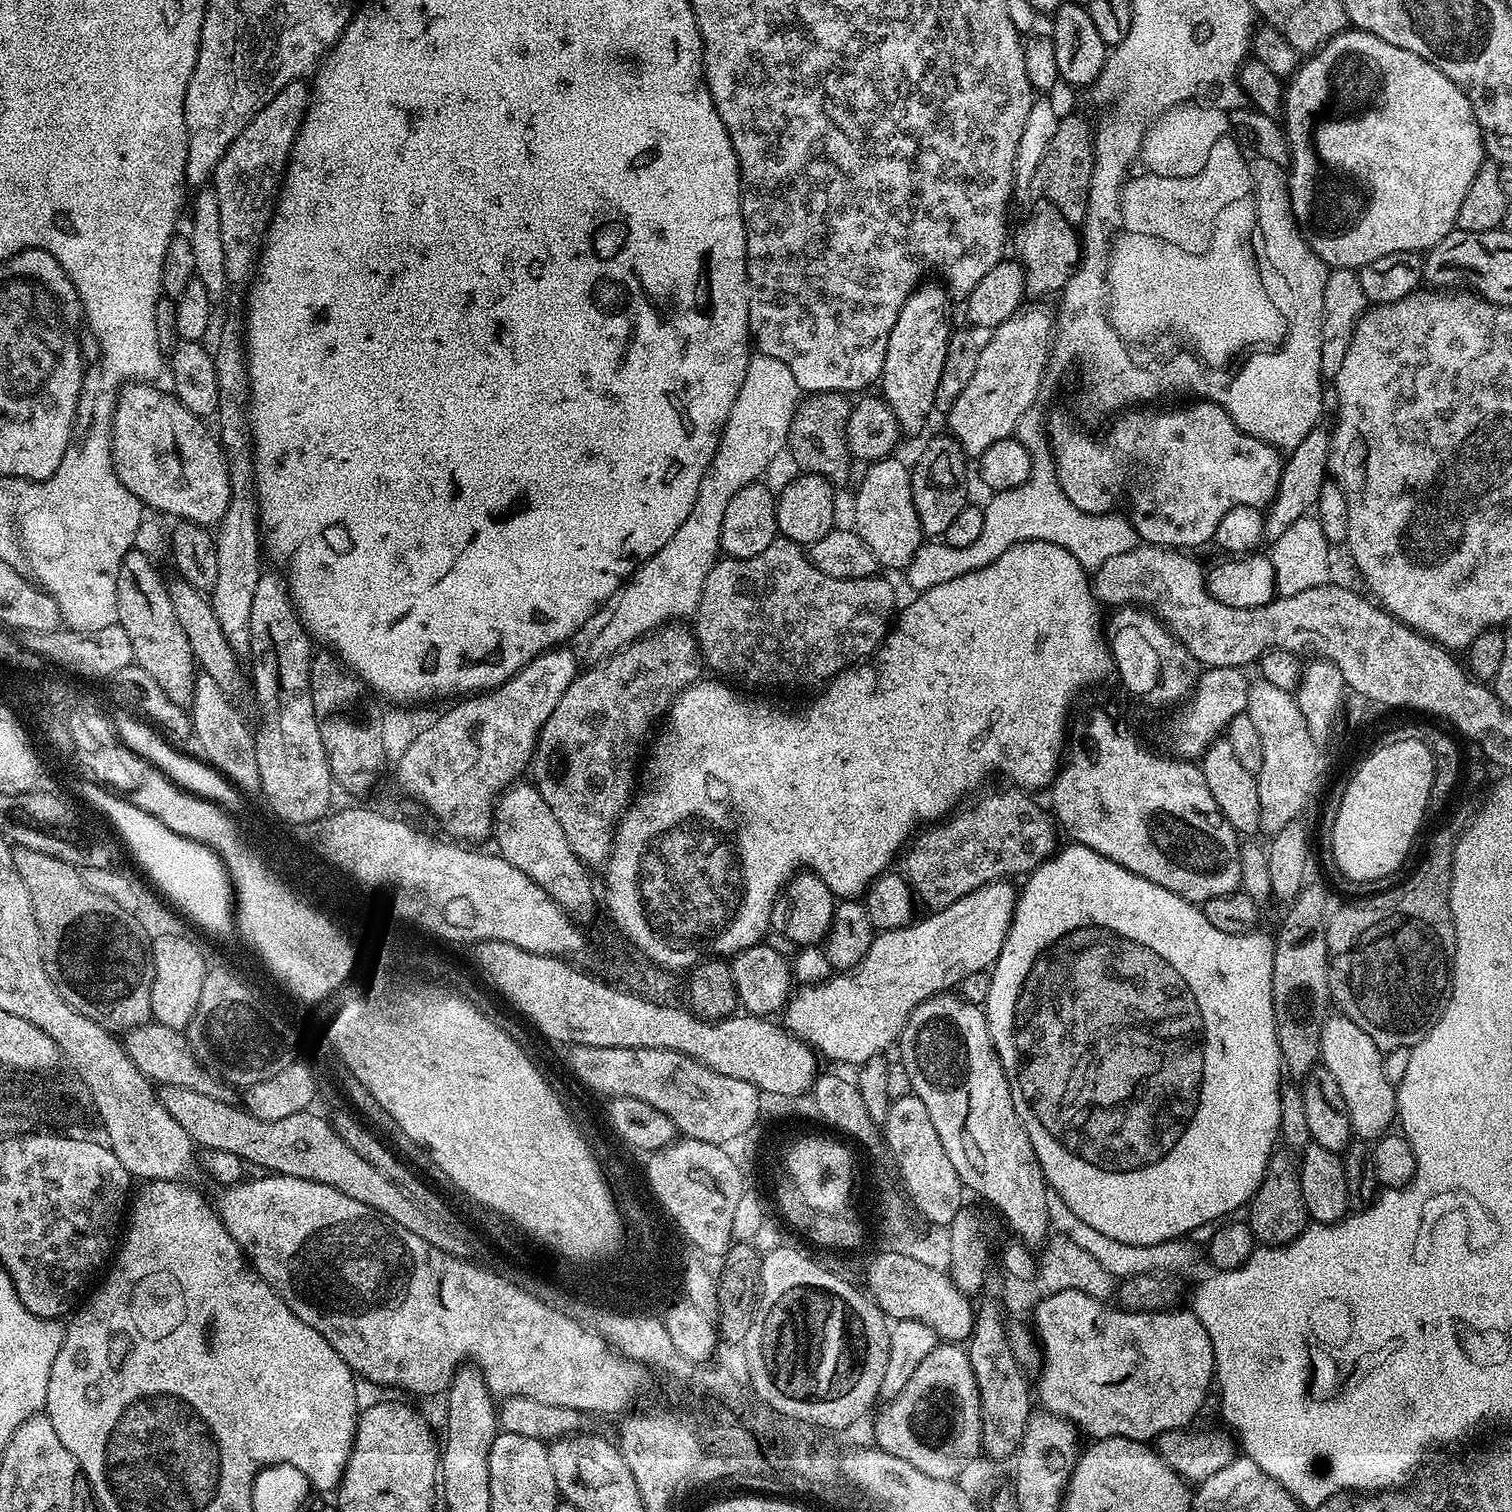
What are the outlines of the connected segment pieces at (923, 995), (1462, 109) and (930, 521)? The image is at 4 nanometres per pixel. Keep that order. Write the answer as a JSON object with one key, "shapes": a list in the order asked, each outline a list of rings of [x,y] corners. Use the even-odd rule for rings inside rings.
{"shapes":[[[[1007,879],[995,880],[958,898],[958,902],[933,911],[925,920],[917,919],[904,928],[873,935],[870,950],[866,950],[866,958],[862,958],[858,967],[851,972],[833,974],[820,984],[797,987],[789,995],[782,1008],[783,1027],[823,1059],[825,1056],[840,1064],[859,1066],[870,1058],[887,1053],[887,1048],[899,1041],[900,1031],[906,1026],[909,1014],[922,1002],[955,989],[962,978],[991,969],[995,964],[1008,937],[1012,916],[1016,913],[1018,892],[1008,884],[1011,883]]],[[[1359,30],[1339,32],[1323,48],[1301,63],[1284,89],[1282,123],[1288,133],[1288,145],[1292,151],[1288,189],[1294,218],[1300,224],[1308,248],[1314,250],[1314,254],[1318,254],[1318,258],[1322,258],[1322,262],[1328,265],[1329,269],[1358,270],[1386,254],[1423,253],[1431,250],[1456,228],[1458,210],[1462,210],[1462,198],[1466,198],[1466,190],[1470,190],[1474,174],[1478,174],[1486,159],[1486,141],[1464,91],[1453,80],[1446,78],[1446,74],[1442,74],[1438,66],[1418,58],[1418,54],[1410,54],[1410,50],[1402,50],[1402,46],[1390,46],[1390,42],[1382,42],[1382,38]]],[[[950,434],[936,436],[924,448],[924,453],[916,460],[916,468],[911,469],[912,473],[912,497],[914,498],[914,510],[918,514],[918,522],[925,537],[940,538],[950,527],[950,522],[962,514],[962,510],[969,503],[968,492],[964,489],[964,460],[966,453],[960,448],[960,443]]]]}

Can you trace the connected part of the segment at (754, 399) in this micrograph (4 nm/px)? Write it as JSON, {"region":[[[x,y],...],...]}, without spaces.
{"region":[[[763,354],[749,355],[742,390],[738,390],[738,398],[730,410],[712,465],[702,478],[694,510],[690,510],[686,522],[678,526],[678,534],[674,534],[658,554],[631,573],[621,587],[611,605],[613,608],[608,621],[592,640],[592,652],[596,658],[611,656],[669,622],[695,617],[706,574],[710,574],[721,555],[720,527],[726,506],[730,506],[730,498],[734,498],[738,490],[747,484],[757,483],[763,477],[760,475],[764,468],[771,466],[772,459],[780,451],[785,451],[788,431],[801,399],[802,389],[798,382],[794,382],[794,374],[790,374],[784,363]]]}

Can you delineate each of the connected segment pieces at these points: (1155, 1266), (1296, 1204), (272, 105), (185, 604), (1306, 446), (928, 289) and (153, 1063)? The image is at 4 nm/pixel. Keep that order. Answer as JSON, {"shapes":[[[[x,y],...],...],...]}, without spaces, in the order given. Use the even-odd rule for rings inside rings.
{"shapes":[[[[1050,1187],[1046,1190],[1046,1210],[1049,1225],[1059,1235],[1065,1236],[1080,1249],[1086,1250],[1113,1278],[1140,1275],[1175,1276],[1174,1274],[1180,1274],[1186,1268],[1193,1269],[1204,1254],[1203,1247],[1190,1242],[1191,1239],[1188,1238],[1167,1240],[1150,1246],[1131,1246],[1126,1242],[1117,1242],[1114,1238],[1094,1230],[1094,1226],[1089,1226],[1087,1222],[1082,1222],[1082,1218],[1078,1218],[1078,1214],[1074,1214],[1074,1210],[1070,1210],[1070,1206],[1066,1206],[1066,1202],[1062,1202],[1060,1195]]],[[[1284,1150],[1273,1151],[1262,1182],[1252,1195],[1249,1203],[1249,1220],[1247,1225],[1252,1229],[1253,1236],[1264,1246],[1289,1244],[1298,1239],[1309,1227],[1308,1211],[1304,1209],[1300,1170],[1295,1159],[1288,1160],[1289,1153]]],[[[292,80],[282,86],[282,90],[254,114],[242,134],[230,142],[212,173],[210,184],[218,194],[218,210],[222,214],[222,254],[229,285],[247,285],[256,271],[264,237],[284,186],[288,161],[292,159],[292,147],[308,112],[309,99],[310,88],[304,80]]],[[[179,578],[169,579],[167,586],[170,602],[174,605],[174,614],[178,617],[178,623],[182,625],[182,631],[186,633],[186,642],[190,642],[190,650],[199,671],[210,674],[210,678],[214,678],[214,682],[218,682],[224,692],[236,694],[240,683],[243,680],[245,683],[246,678],[240,674],[237,649],[232,648],[230,642],[226,642],[226,634],[222,634],[222,626],[218,626],[218,618],[214,618],[211,599]]],[[[1317,426],[1298,442],[1296,448],[1287,453],[1280,485],[1276,491],[1276,499],[1272,501],[1264,517],[1264,539],[1271,542],[1282,538],[1298,518],[1309,515],[1315,509],[1318,498],[1322,494],[1322,486],[1326,482],[1328,471],[1328,452],[1332,449],[1332,438],[1329,429]]],[[[921,283],[916,291],[911,292],[906,298],[898,314],[898,322],[894,322],[894,330],[890,330],[890,342],[886,346],[882,373],[882,385],[884,384],[882,399],[892,407],[892,413],[900,423],[901,433],[904,434],[922,431],[928,415],[933,415],[936,406],[934,394],[938,390],[938,378],[942,378],[942,362],[946,362],[946,346],[954,331],[952,308],[948,305],[949,293],[939,283],[936,283],[937,285],[928,283]]],[[[155,1022],[140,1024],[123,1033],[122,1043],[130,1062],[134,1062],[137,1070],[153,1085],[186,1086],[186,1090],[198,1090],[198,1094],[210,1094],[210,1098],[218,1098],[227,1104],[233,1103],[233,1089],[201,1063],[192,1045],[188,1043],[187,1035],[181,1029]]]]}

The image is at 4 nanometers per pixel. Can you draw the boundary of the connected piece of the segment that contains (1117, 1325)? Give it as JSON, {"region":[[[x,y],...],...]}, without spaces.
{"region":[[[1076,1289],[1064,1290],[1060,1293],[1052,1293],[1044,1299],[1037,1302],[1034,1311],[1031,1313],[1030,1319],[1032,1318],[1034,1325],[1034,1335],[1040,1345],[1042,1353],[1042,1363],[1039,1365],[1038,1371],[1040,1371],[1040,1396],[1038,1392],[1038,1400],[1042,1403],[1043,1411],[1051,1412],[1053,1416],[1061,1416],[1063,1420],[1067,1420],[1068,1423],[1074,1425],[1081,1433],[1084,1432],[1093,1441],[1105,1440],[1111,1436],[1121,1436],[1122,1438],[1130,1438],[1131,1440],[1143,1440],[1145,1442],[1155,1441],[1157,1436],[1161,1436],[1164,1432],[1169,1432],[1175,1428],[1187,1429],[1188,1424],[1196,1415],[1200,1412],[1200,1407],[1204,1404],[1204,1399],[1208,1396],[1208,1387],[1213,1387],[1214,1384],[1214,1373],[1216,1371],[1216,1363],[1214,1362],[1214,1350],[1212,1349],[1212,1343],[1210,1342],[1210,1334],[1206,1334],[1206,1326],[1202,1326],[1202,1322],[1192,1313],[1191,1310],[1184,1310],[1184,1312],[1172,1312],[1173,1310],[1119,1310],[1120,1312],[1108,1312],[1107,1303],[1103,1299],[1096,1299],[1091,1297],[1090,1294],[1082,1293]]]}

